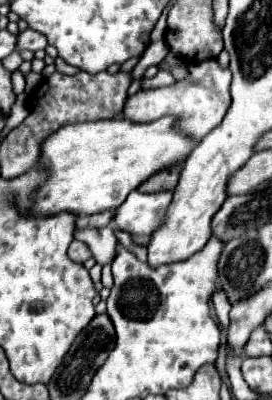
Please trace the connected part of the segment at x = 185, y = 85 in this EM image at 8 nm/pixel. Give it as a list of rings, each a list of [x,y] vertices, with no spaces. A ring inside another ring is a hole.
[[[217,60],[199,62],[195,66],[189,66],[189,78],[175,82],[167,88],[155,88],[155,90],[139,90],[137,94],[129,96],[123,106],[123,118],[131,122],[153,122],[163,116],[175,118],[175,130],[183,136],[191,138],[193,144],[199,144],[205,134],[209,134],[215,126],[221,124],[229,104],[229,84],[231,84],[231,72],[221,68]]]

